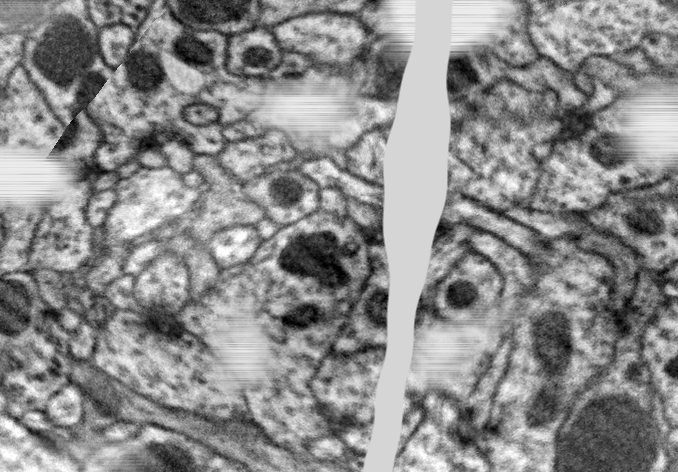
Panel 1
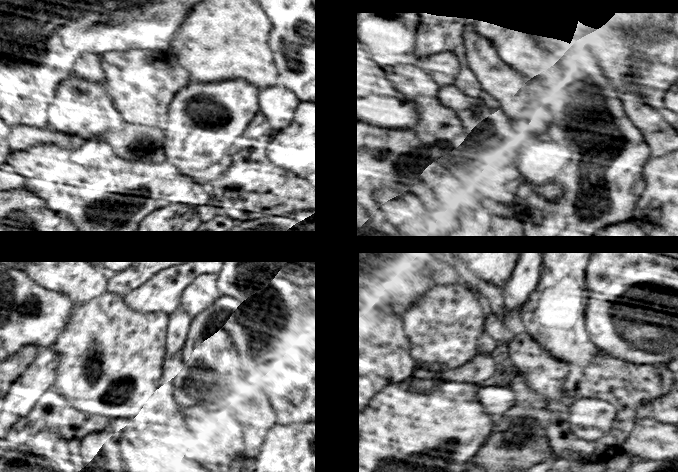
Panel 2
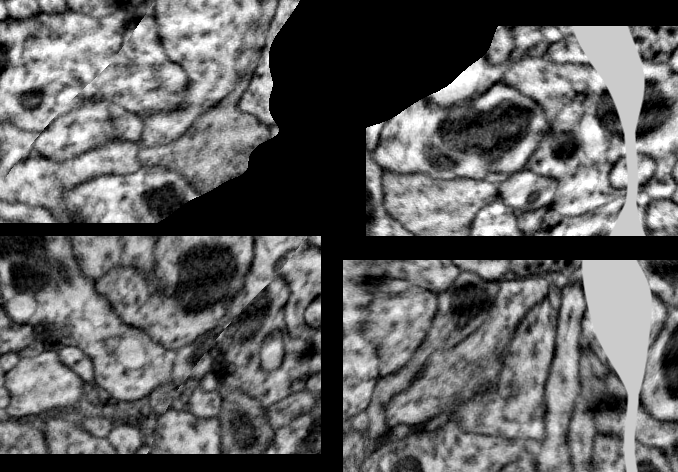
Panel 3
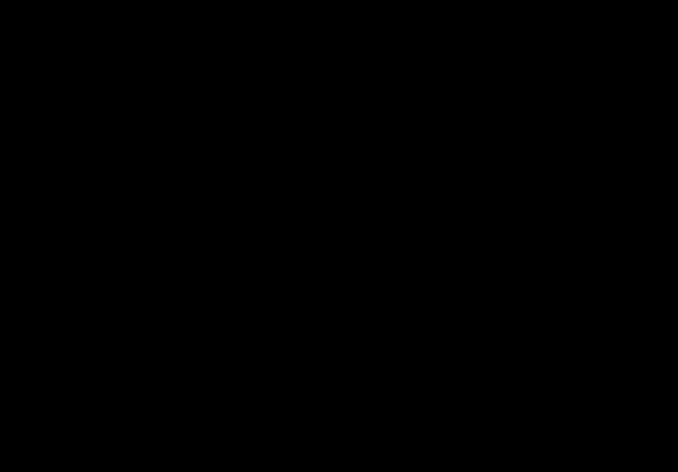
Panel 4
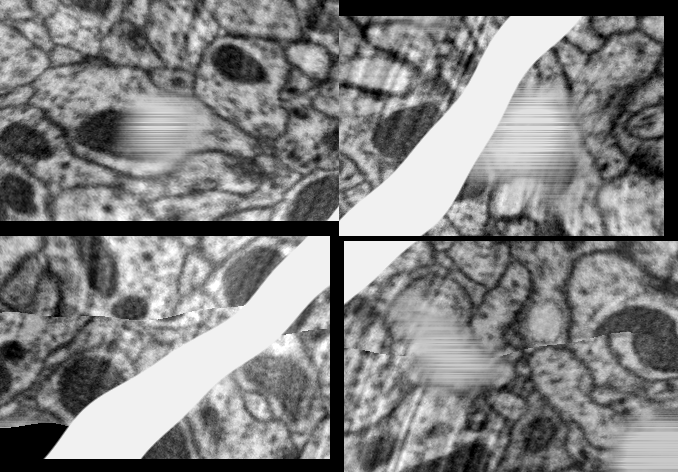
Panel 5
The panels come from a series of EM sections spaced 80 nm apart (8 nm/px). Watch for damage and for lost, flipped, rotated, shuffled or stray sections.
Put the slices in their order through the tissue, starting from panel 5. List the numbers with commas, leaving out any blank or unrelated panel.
5, 2, 3, 1

